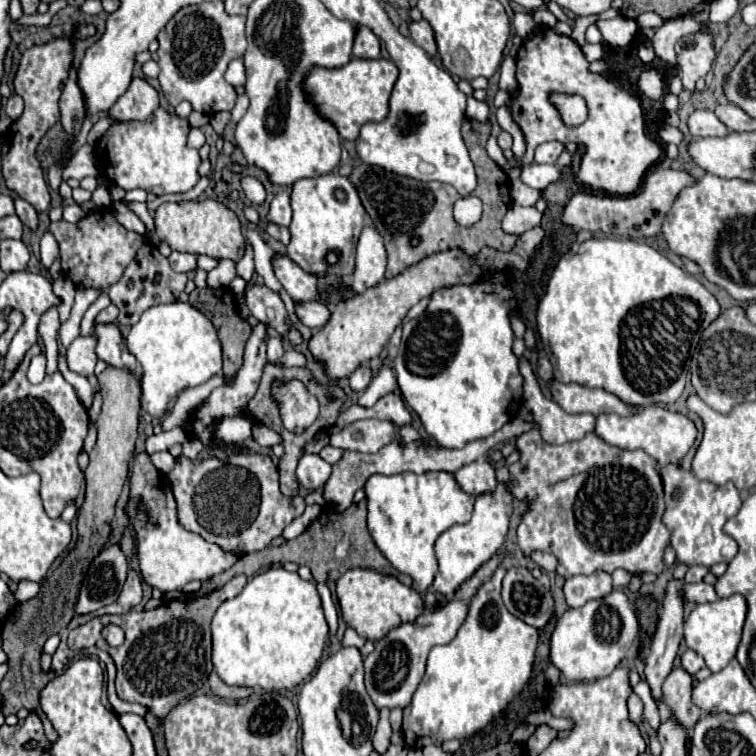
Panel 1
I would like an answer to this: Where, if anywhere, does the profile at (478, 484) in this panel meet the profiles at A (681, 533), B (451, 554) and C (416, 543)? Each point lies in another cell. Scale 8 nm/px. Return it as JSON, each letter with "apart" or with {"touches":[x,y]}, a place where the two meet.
{"A":"apart","B":{"touches":[487,491]},"C":{"touches":[461,486]}}

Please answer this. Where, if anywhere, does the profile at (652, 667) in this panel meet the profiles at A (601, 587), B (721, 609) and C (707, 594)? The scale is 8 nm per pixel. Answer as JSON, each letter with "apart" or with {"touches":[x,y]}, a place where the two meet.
{"A":"apart","B":{"touches":[682,629]},"C":{"touches":[681,593]}}

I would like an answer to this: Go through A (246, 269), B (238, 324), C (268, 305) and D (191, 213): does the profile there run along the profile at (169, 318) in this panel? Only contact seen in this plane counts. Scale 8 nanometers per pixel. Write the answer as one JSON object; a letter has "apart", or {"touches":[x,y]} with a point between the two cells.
{"A":"apart","B":{"touches":[215,329]},"C":"apart","D":"apart"}

